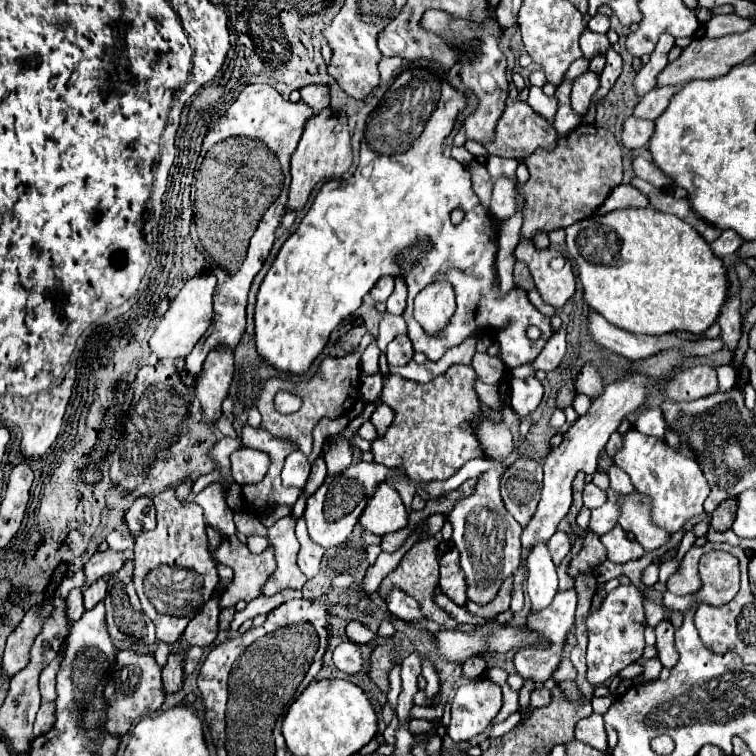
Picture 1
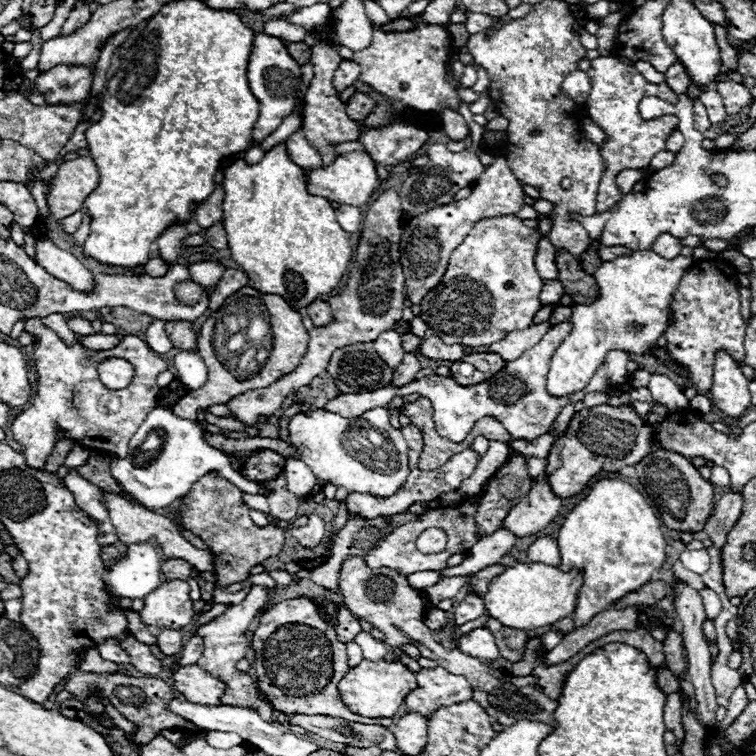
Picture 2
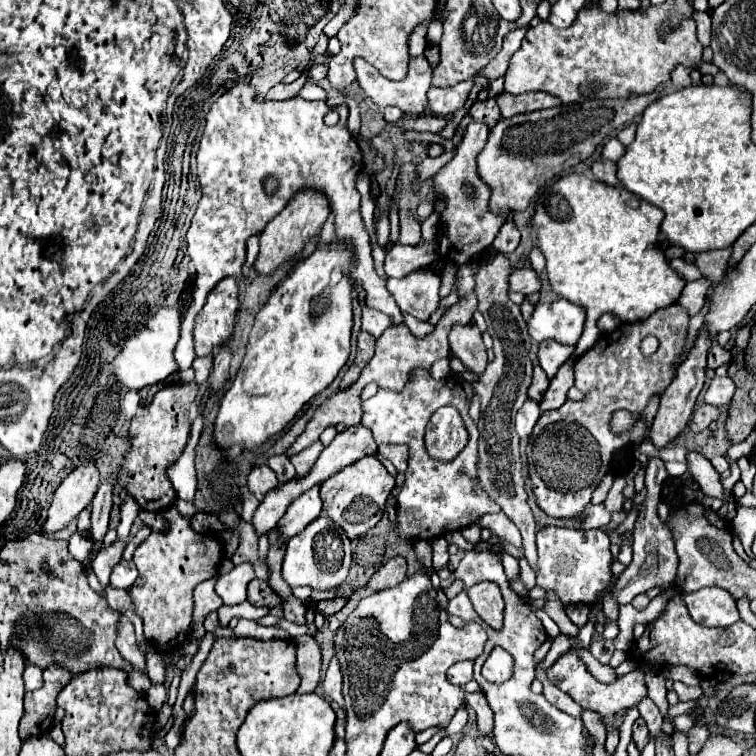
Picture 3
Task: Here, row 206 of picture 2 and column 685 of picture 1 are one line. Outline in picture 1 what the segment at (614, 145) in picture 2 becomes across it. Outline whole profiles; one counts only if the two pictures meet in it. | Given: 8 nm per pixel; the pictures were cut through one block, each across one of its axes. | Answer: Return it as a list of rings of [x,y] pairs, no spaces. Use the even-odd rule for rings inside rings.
[[[712,550],[704,554],[700,558],[700,576],[702,576],[700,592],[690,596],[676,596],[670,592],[664,592],[664,604],[680,612],[686,612],[690,604],[702,604],[702,602],[722,606],[730,602],[740,588],[738,560],[728,552]]]

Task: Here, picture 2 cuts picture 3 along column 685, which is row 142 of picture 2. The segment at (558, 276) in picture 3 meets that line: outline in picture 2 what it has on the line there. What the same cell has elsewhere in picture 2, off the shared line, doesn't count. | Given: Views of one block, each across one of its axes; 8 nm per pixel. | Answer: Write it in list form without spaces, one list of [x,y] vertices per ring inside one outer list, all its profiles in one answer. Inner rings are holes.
[[[280,142],[280,144],[276,144],[274,148],[270,148],[258,164],[252,164],[252,166],[250,166],[250,164],[246,164],[244,160],[236,160],[232,166],[228,166],[228,168],[224,170],[224,182],[222,182],[222,186],[224,186],[224,192],[226,192],[226,194],[224,194],[224,202],[222,202],[222,212],[224,212],[224,216],[222,216],[220,222],[222,222],[224,230],[226,230],[228,248],[232,250],[232,258],[234,258],[234,260],[242,266],[242,270],[250,276],[250,284],[252,284],[254,288],[258,288],[258,290],[262,290],[262,292],[268,292],[268,294],[280,294],[294,310],[304,312],[304,308],[306,308],[310,302],[314,302],[320,294],[328,294],[328,292],[332,292],[332,290],[340,284],[340,278],[342,278],[342,274],[344,274],[344,270],[346,270],[346,266],[348,266],[348,262],[350,262],[350,256],[352,256],[350,234],[340,228],[340,224],[338,224],[338,220],[336,220],[336,212],[334,212],[334,208],[330,206],[330,200],[320,198],[320,196],[314,196],[314,194],[308,194],[306,170],[300,168],[298,164],[294,164],[294,162],[290,160],[290,156],[288,156],[288,152],[286,152],[286,142]]]

